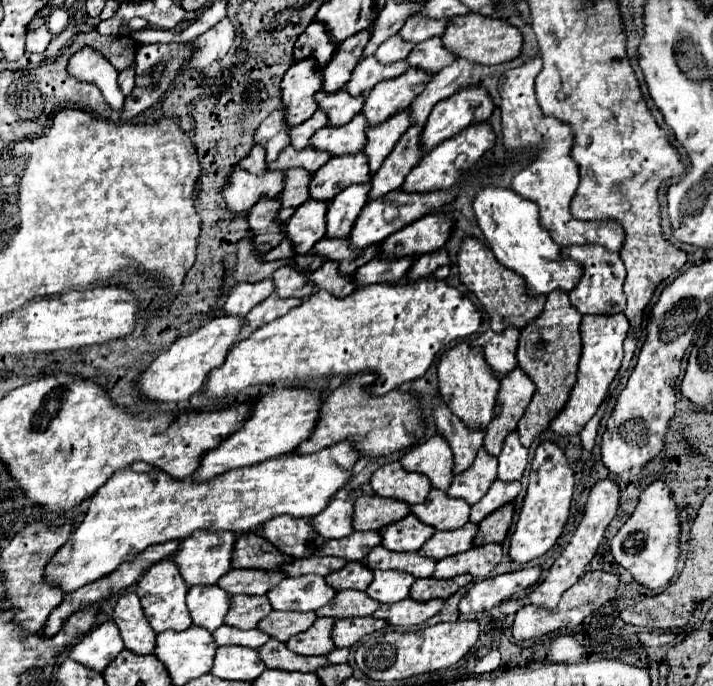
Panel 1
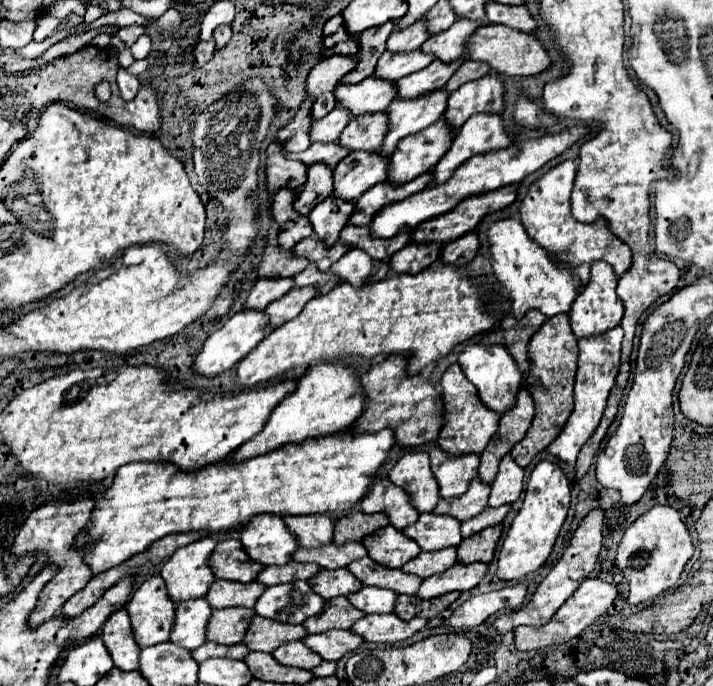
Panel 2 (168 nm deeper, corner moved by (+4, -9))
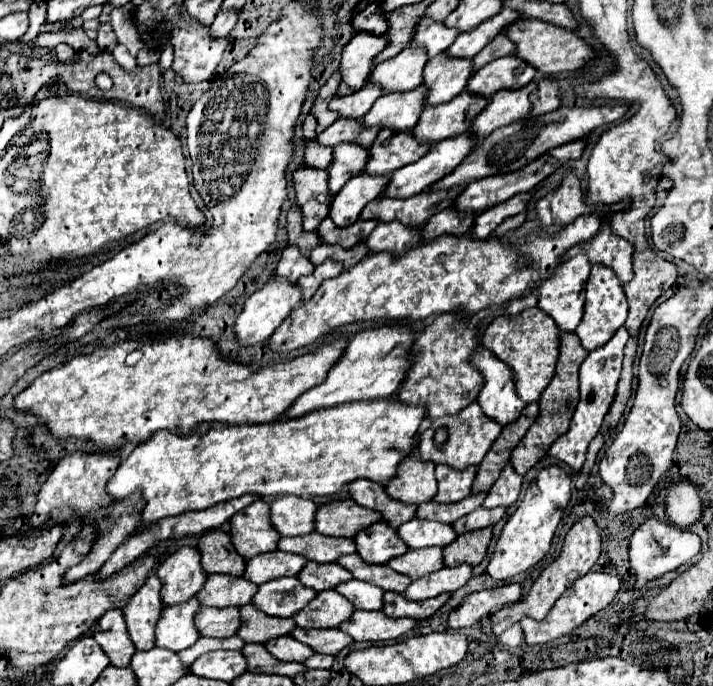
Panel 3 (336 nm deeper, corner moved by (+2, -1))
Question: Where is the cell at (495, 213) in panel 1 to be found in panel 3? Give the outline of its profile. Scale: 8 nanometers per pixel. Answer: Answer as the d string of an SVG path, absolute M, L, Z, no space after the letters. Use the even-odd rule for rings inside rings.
M577 255L575 261L565 261L565 263L557 265L555 273L549 279L545 279L543 285L539 289L535 289L533 295L511 301L507 311L511 315L519 315L523 309L529 309L529 307L537 305L539 309L543 309L547 315L553 317L553 321L559 325L561 331L575 331L575 327L579 325L579 321L583 317L585 283L587 283L587 277L589 277L589 269L591 269L591 263L589 263L587 255Z

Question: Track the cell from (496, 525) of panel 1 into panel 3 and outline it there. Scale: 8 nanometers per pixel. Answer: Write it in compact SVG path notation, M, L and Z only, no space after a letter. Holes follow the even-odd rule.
M491 527L471 531L467 535L459 535L447 549L443 549L443 559L447 567L455 567L459 563L469 563L469 565L479 565L483 557L487 555L487 547L491 543Z

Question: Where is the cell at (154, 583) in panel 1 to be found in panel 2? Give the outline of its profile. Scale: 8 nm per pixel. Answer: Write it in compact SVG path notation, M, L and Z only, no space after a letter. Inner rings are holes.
M151 575L131 595L127 605L135 641L141 649L169 641L169 633L175 621L175 603L167 597L165 581L159 575Z

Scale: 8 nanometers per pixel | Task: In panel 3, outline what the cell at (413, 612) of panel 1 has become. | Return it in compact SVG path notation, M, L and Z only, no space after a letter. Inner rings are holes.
M355 611L351 619L347 619L339 629L343 629L347 635L353 637L353 641L389 641L405 635L409 629L415 627L415 619L391 619L381 611Z

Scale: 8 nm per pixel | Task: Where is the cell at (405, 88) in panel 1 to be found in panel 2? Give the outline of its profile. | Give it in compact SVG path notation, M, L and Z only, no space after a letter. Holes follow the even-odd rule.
M467 55L459 57L457 61L453 61L453 65L441 65L441 61L435 59L429 67L403 77L401 81L397 81L399 97L403 97L403 99L415 99L415 97L425 95L429 91L445 87L445 81L449 81L449 77L453 77L453 73L459 69L459 65L465 59L467 59Z

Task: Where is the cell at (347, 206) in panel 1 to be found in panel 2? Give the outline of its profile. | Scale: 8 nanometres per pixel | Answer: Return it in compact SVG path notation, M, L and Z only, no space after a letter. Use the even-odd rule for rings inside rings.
M423 173L421 177L415 177L413 181L409 181L409 185L397 185L397 189L393 189L393 185L385 185L379 183L373 189L365 191L357 201L355 201L355 213L349 219L349 225L369 225L369 221L373 221L373 213L377 213L377 209L383 209L385 205L393 203L393 201L403 201L405 197L411 197L413 193L423 191L425 187L429 187L429 173Z

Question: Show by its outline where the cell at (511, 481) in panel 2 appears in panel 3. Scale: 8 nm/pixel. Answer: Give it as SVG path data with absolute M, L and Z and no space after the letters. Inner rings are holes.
M511 463L505 465L505 469L501 471L499 479L493 483L493 487L489 489L487 493L487 499L483 503L483 507L509 507L513 505L517 499L519 499L519 491L521 491L521 483L523 483L523 477L513 469Z

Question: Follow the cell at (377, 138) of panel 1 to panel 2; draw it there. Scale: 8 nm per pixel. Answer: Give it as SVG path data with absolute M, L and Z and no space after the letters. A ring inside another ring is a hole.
M445 89L431 91L417 99L395 99L389 105L389 133L381 147L383 155L391 155L401 137L419 133L421 129L433 125L447 109L449 93Z

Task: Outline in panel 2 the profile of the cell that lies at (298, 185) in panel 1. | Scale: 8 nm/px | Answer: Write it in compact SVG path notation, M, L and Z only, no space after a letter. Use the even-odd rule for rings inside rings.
M313 165L307 173L307 183L301 187L295 201L295 209L301 215L309 215L315 205L325 201L333 193L333 169L329 165Z

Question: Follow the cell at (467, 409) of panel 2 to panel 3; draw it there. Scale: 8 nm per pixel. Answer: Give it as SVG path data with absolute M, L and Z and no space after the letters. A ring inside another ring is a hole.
M477 401L469 403L461 413L449 417L449 421L437 421L437 423L431 423L421 435L419 435L419 457L423 457L425 461L433 461L433 463L445 463L445 465L451 465L455 469L465 469L469 465L479 465L485 457L485 453L489 451L491 443L497 439L497 435L501 433L501 425L493 419L489 419ZM437 427L445 427L449 437L445 443L437 445L433 435L435 435L435 429Z

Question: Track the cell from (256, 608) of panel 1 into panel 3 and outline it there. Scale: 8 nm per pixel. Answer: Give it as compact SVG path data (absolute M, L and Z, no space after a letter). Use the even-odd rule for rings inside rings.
M201 607L195 615L195 625L205 637L235 637L241 625L239 607Z

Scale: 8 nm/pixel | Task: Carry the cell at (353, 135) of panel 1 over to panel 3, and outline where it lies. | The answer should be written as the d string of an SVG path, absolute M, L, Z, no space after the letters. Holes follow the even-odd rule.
M419 87L405 93L385 93L363 115L361 123L365 129L379 127L395 133L409 133L415 127L415 121L419 121L419 105L423 105L423 89Z

